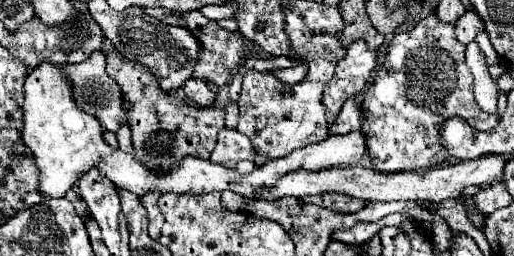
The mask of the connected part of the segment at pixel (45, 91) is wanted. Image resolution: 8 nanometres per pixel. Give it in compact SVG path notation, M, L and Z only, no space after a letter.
M41 63L25 79L25 101L23 101L23 127L21 127L23 145L35 157L35 167L39 169L39 195L41 197L65 197L65 193L77 183L77 179L89 169L101 169L103 177L113 181L119 189L137 193L139 197L157 191L157 193L175 193L175 195L205 195L213 191L233 191L245 199L257 199L263 189L275 187L277 179L289 171L323 171L331 167L349 167L357 163L365 153L365 135L353 131L347 135L333 135L317 145L307 145L295 149L287 157L275 159L267 165L255 167L253 173L241 175L237 169L227 169L213 161L203 161L197 157L185 157L179 165L171 165L167 171L155 171L137 161L131 153L113 149L103 141L101 125L95 117L89 117L81 111L73 97L67 79L61 69L53 63Z

